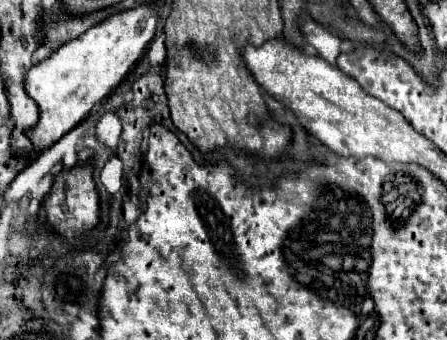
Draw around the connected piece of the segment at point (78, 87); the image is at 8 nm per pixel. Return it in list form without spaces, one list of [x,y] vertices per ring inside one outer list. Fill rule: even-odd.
[[[143,4],[135,10],[115,14],[109,20],[93,26],[77,40],[63,44],[49,58],[33,66],[25,74],[25,92],[39,108],[39,120],[29,128],[27,138],[33,142],[33,154],[53,146],[61,136],[73,130],[95,104],[111,94],[113,88],[125,78],[129,68],[141,58],[157,28],[155,6]]]

